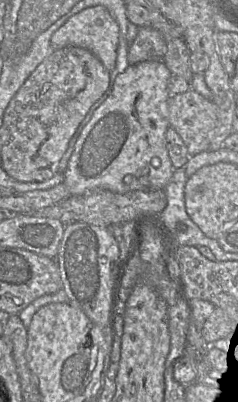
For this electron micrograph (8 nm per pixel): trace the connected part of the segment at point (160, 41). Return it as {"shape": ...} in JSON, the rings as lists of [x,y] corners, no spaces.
{"shape":[[[139,27],[138,35],[129,47],[128,61],[130,65],[144,61],[163,61],[166,52],[166,42],[158,30]]]}

